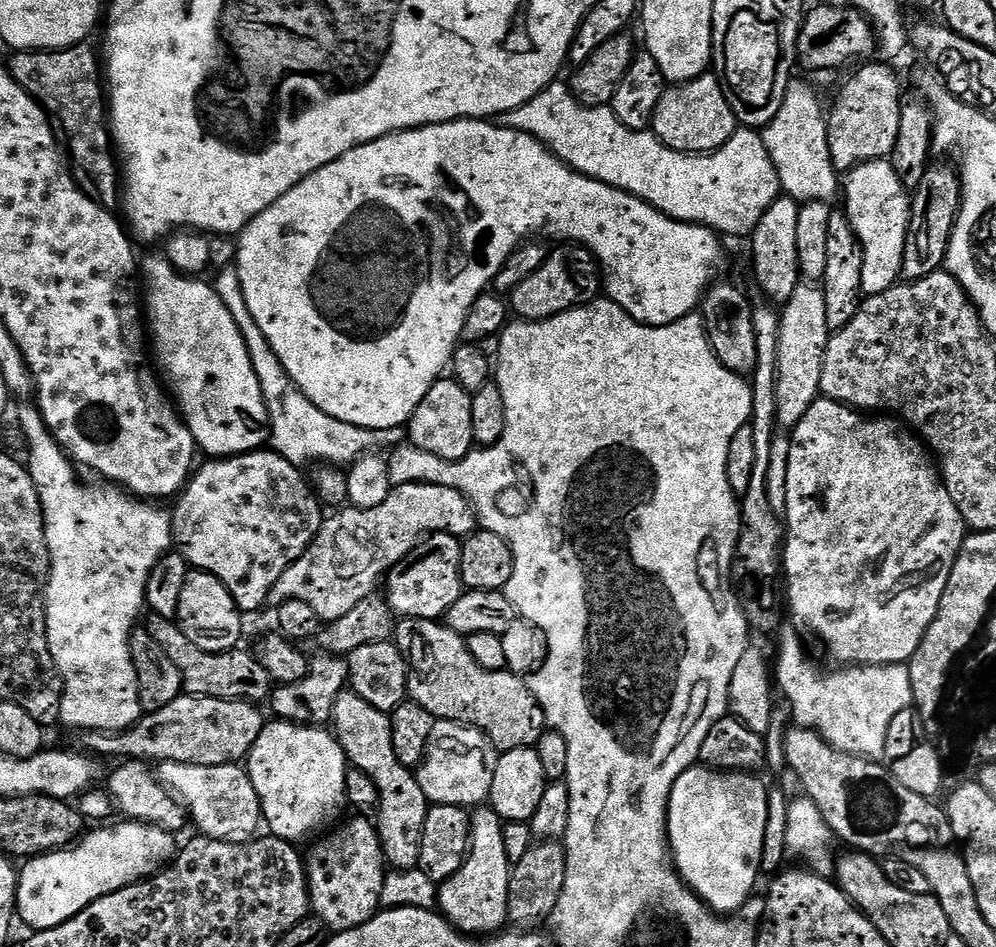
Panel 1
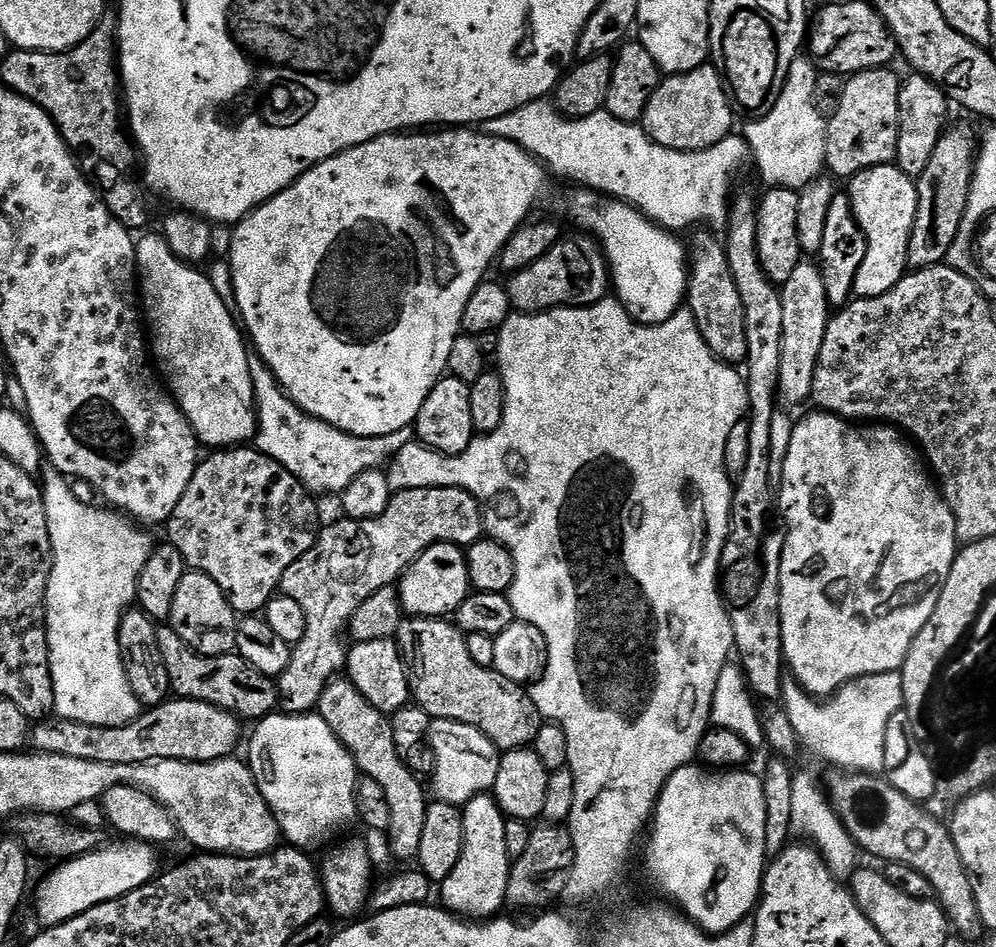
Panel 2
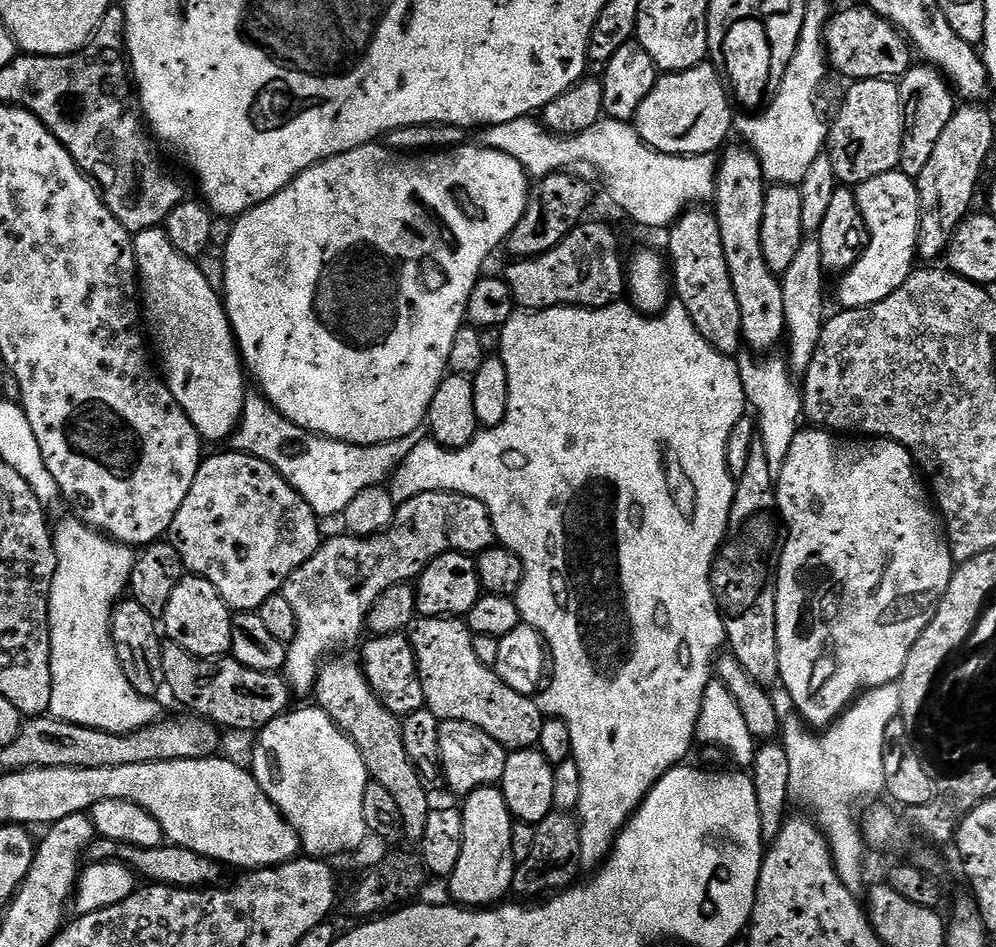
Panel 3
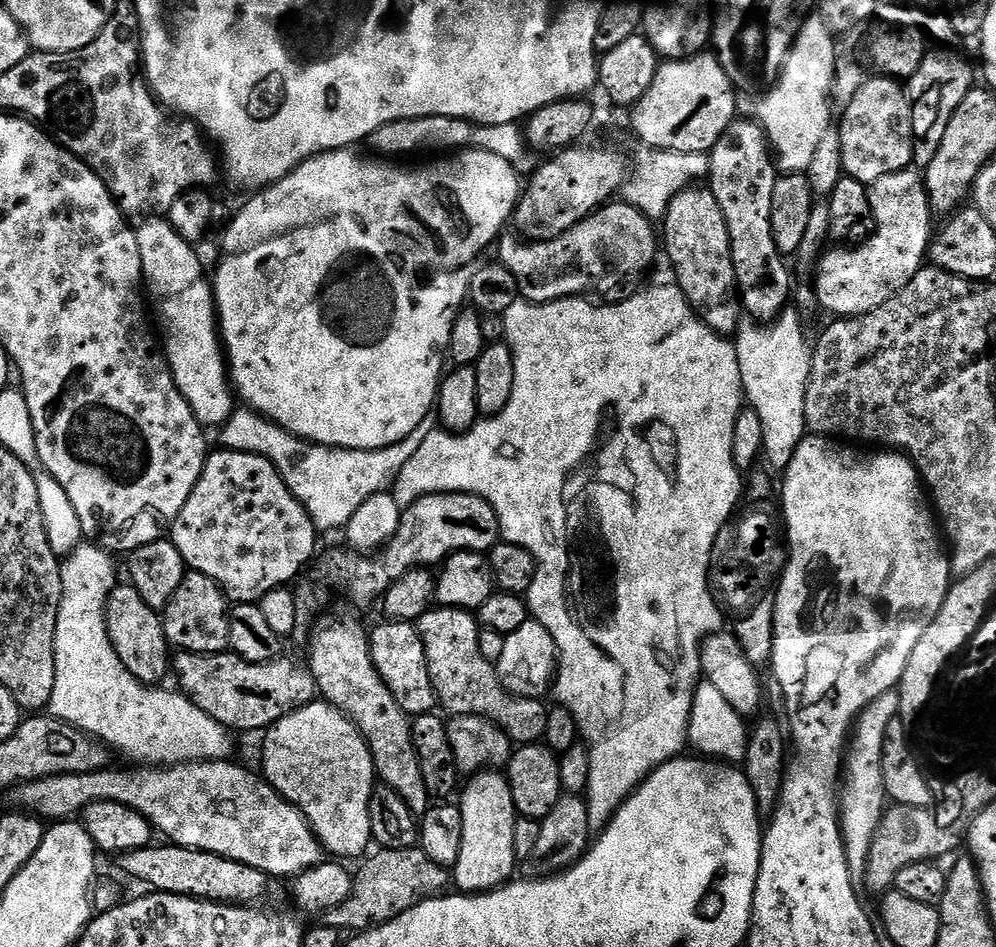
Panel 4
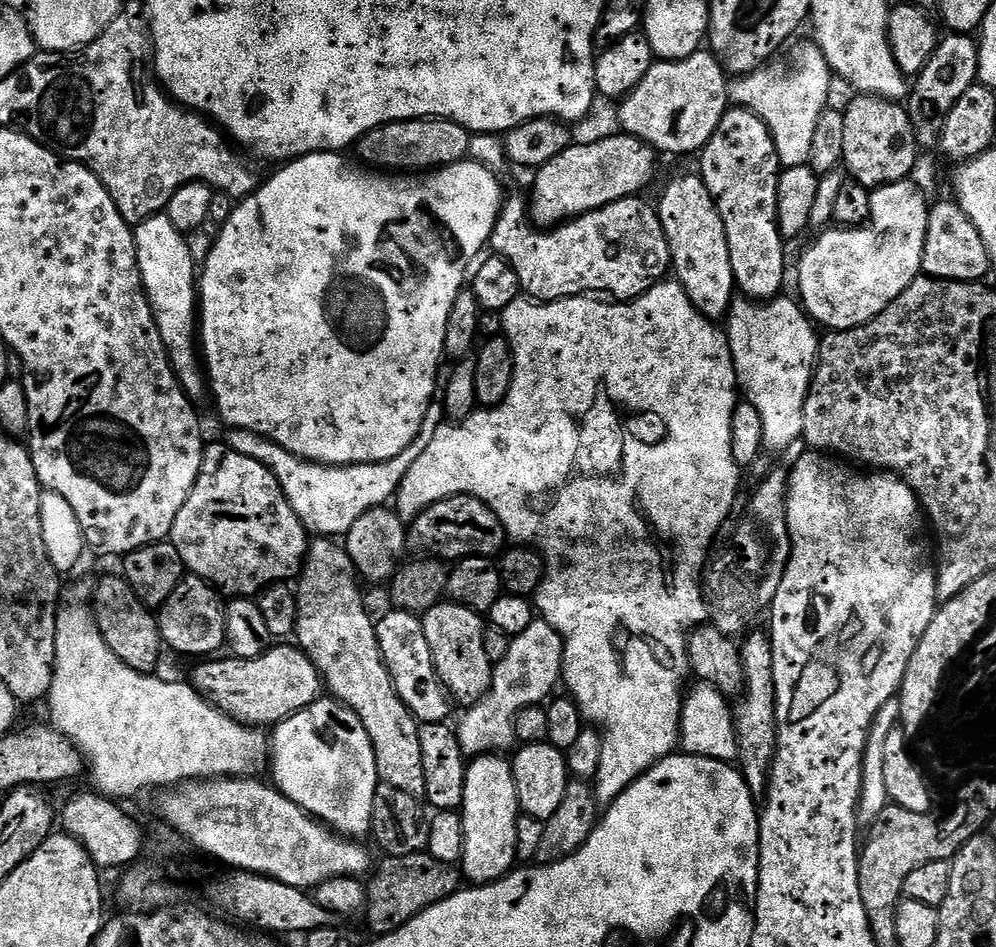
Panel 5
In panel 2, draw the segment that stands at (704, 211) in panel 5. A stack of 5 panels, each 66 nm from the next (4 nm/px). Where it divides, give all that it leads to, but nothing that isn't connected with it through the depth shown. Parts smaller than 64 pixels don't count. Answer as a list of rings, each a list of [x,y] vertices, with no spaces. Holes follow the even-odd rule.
[[[700,230],[690,240],[690,267],[688,270],[687,311],[694,314],[694,322],[710,350],[719,360],[740,366],[748,359],[746,350],[746,310],[742,310],[742,298],[738,286],[734,286],[734,274],[730,274],[730,262],[725,245],[715,240],[713,233]]]

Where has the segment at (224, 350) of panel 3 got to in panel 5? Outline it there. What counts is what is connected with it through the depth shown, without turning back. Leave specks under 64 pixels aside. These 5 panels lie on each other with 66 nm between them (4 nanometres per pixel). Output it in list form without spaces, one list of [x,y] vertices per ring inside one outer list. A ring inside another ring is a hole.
[[[167,214],[152,216],[135,225],[136,261],[152,317],[162,334],[178,382],[189,400],[199,402],[206,396],[206,372],[198,355],[198,266],[190,258],[185,233],[170,222]]]

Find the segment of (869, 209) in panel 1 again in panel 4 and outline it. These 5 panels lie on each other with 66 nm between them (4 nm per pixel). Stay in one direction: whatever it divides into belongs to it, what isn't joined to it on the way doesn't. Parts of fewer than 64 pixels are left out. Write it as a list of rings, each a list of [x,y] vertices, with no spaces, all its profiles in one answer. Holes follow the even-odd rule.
[[[905,170],[888,174],[886,178],[878,178],[868,189],[870,194],[870,206],[874,210],[876,230],[855,249],[856,252],[849,260],[821,259],[814,269],[816,284],[814,283],[814,300],[817,305],[821,304],[831,315],[836,318],[861,316],[886,302],[898,290],[902,290],[914,278],[914,274],[920,271],[929,255],[930,241],[934,236],[932,221],[934,215],[929,208],[927,190],[921,173],[916,170]]]

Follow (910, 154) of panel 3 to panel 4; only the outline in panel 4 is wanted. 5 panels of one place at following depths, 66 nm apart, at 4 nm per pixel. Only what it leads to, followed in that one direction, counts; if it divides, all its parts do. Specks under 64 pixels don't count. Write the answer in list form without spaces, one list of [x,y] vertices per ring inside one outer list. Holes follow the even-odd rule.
[[[952,50],[929,51],[922,58],[922,64],[906,80],[908,105],[912,113],[912,163],[917,169],[923,170],[934,162],[938,154],[938,146],[942,146],[942,138],[946,134],[946,126],[950,126],[950,118],[954,118],[954,110],[958,110],[962,98],[974,87],[972,68],[956,52]]]

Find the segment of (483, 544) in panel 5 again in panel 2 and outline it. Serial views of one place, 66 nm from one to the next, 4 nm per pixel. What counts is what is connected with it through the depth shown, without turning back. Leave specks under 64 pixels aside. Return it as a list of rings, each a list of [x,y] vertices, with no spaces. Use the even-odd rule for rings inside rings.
[[[411,488],[395,493],[391,502],[376,520],[350,520],[339,518],[332,525],[321,527],[316,544],[282,578],[279,591],[283,595],[294,598],[302,610],[306,610],[306,634],[303,647],[308,652],[308,688],[284,688],[278,692],[278,700],[283,711],[288,714],[308,714],[319,709],[320,699],[326,686],[337,675],[336,672],[345,667],[345,645],[336,644],[336,639],[347,629],[348,619],[374,594],[374,590],[382,590],[395,585],[404,571],[416,561],[432,544],[459,544],[467,546],[485,535],[484,510],[480,501],[461,488]],[[336,644],[336,645],[335,645]],[[333,647],[333,648],[332,648]],[[324,648],[332,648],[332,656]]]

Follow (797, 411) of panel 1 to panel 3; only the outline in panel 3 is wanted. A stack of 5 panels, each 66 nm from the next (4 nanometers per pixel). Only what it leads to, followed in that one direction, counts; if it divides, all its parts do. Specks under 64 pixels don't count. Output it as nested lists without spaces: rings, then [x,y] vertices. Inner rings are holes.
[[[805,238],[802,246],[790,262],[790,270],[782,273],[780,285],[782,298],[786,305],[786,345],[788,353],[786,359],[791,371],[802,374],[810,366],[810,358],[814,358],[814,350],[818,346],[818,338],[822,338],[826,311],[824,312],[824,263],[819,239]]]

